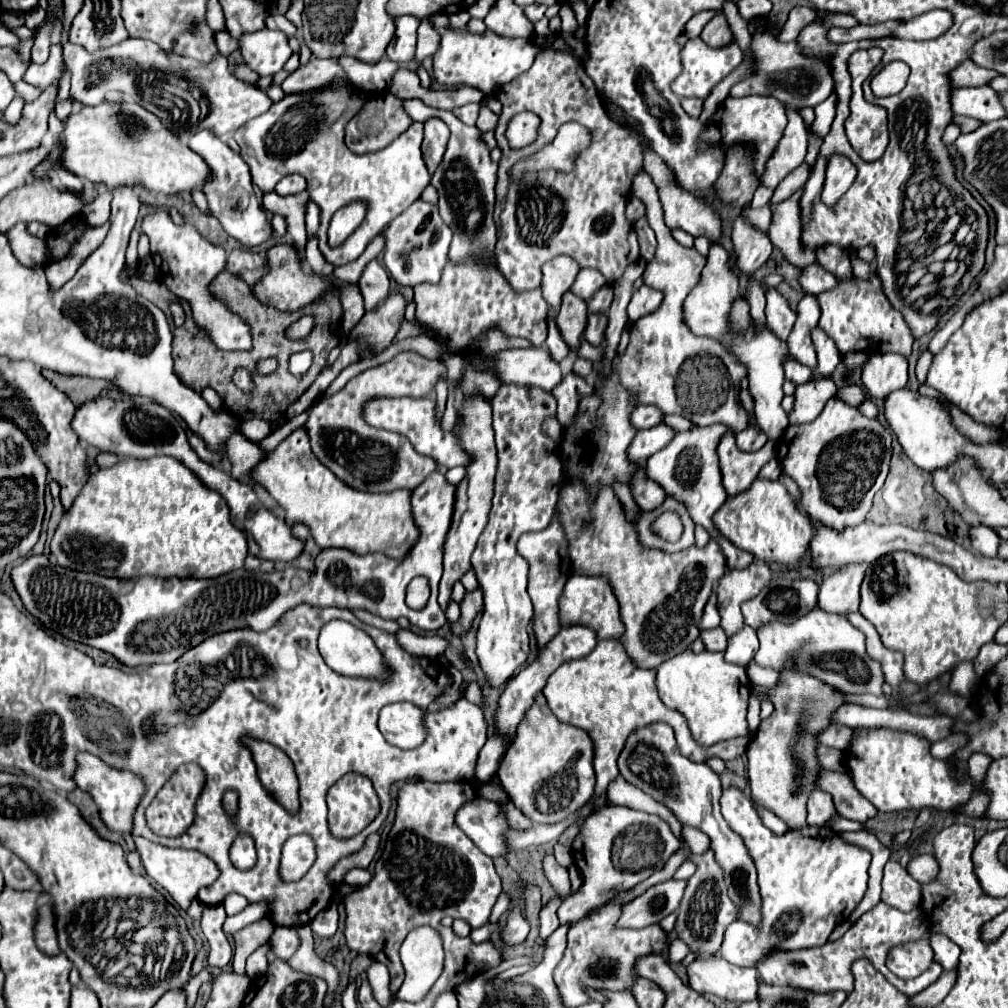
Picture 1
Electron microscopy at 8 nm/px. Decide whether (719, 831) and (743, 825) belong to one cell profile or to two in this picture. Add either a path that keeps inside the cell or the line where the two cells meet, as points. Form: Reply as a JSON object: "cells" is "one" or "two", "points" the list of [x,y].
{"cells":"two","points":[[719,803],[722,815],[730,829],[738,833],[742,838],[743,844],[746,844],[747,852],[749,852]]}

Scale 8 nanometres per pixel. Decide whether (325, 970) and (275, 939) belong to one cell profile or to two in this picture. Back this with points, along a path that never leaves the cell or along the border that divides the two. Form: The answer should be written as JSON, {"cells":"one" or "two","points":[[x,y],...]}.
{"cells":"two","points":[[287,961],[298,950],[299,947],[298,934],[295,928]]}

